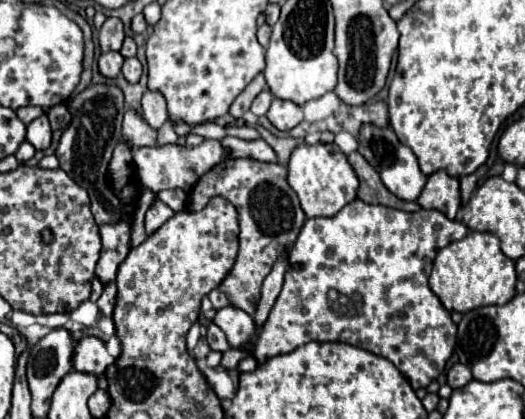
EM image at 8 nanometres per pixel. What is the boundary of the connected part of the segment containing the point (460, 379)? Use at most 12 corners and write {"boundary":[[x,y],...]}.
{"boundary":[[462,363],[448,371],[448,385],[452,389],[464,387],[472,381],[470,367]]}

